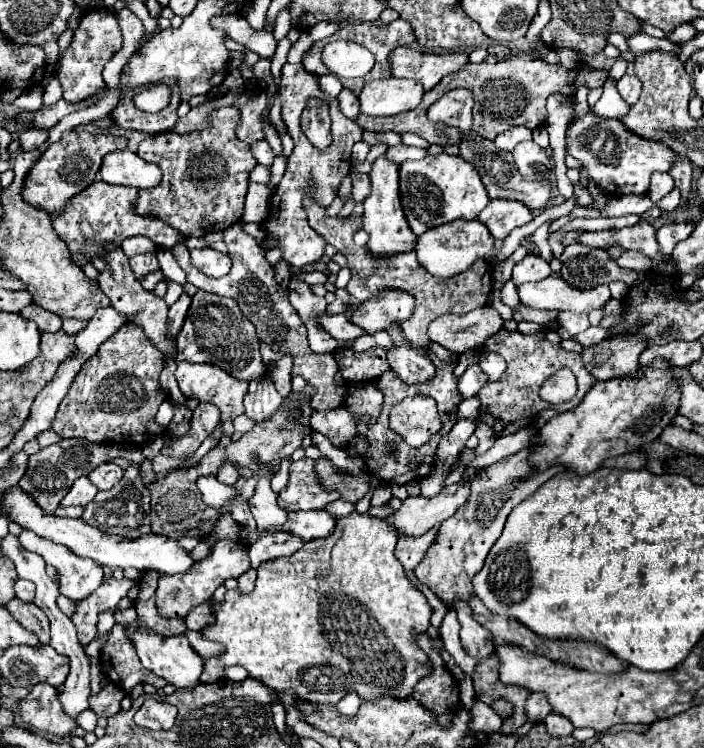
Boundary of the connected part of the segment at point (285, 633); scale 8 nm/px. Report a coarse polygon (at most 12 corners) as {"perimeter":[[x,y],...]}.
{"perimeter":[[369,513],[261,563],[203,639],[275,691],[407,699],[431,607]]}

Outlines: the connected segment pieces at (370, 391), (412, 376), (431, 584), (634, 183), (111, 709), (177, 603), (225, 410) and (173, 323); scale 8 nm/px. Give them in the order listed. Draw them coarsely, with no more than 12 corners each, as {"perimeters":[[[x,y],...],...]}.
{"perimeters":[[[375,379],[347,383],[343,409],[357,423],[383,409]],[[411,347],[387,351],[391,369],[407,383],[435,375],[431,359]],[[523,449],[487,467],[441,523],[415,577],[445,605],[471,579],[511,509],[561,471]],[[593,111],[567,153],[613,197],[645,195],[673,151]],[[107,683],[95,697],[91,709],[97,717],[111,717],[121,709],[125,695]],[[217,541],[209,557],[155,591],[165,619],[185,619],[249,569],[245,545]],[[177,363],[185,397],[217,405],[221,421],[243,415],[245,381],[215,365]],[[183,293],[169,307],[169,333],[175,337],[187,315],[191,297]]]}

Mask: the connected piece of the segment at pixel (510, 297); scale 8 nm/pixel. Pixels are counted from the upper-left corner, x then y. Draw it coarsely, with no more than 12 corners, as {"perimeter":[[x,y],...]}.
{"perimeter":[[509,281],[503,285],[501,299],[511,309],[517,307],[517,287]]}

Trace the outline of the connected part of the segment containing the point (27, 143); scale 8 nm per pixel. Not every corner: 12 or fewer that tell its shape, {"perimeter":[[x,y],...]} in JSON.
{"perimeter":[[25,129],[19,135],[23,151],[35,151],[47,141],[43,129]]}

